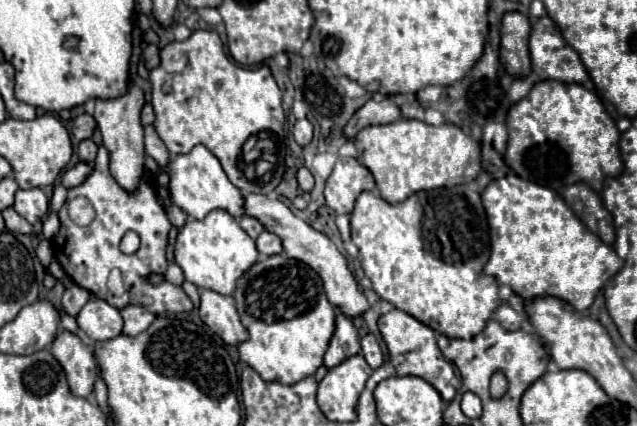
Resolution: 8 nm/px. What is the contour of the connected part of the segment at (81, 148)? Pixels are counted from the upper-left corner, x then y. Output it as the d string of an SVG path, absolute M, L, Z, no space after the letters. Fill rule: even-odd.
M82 140L82 142L78 144L78 158L80 158L82 162L94 162L96 150L98 150L98 146L96 146L92 140Z

